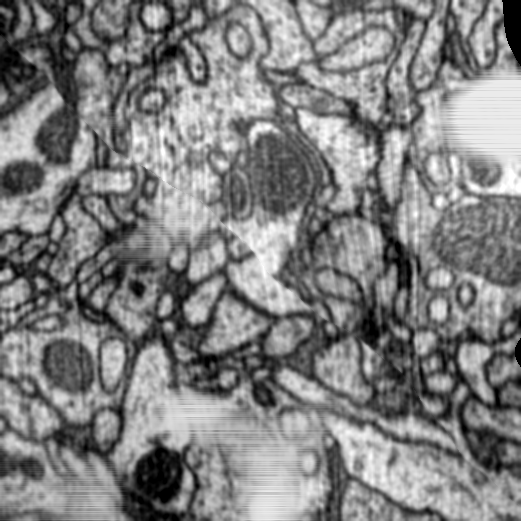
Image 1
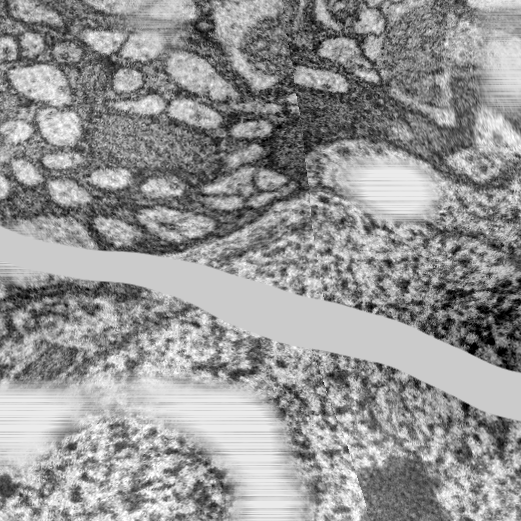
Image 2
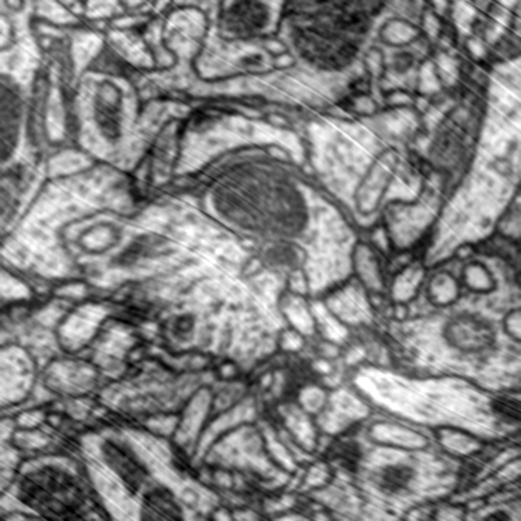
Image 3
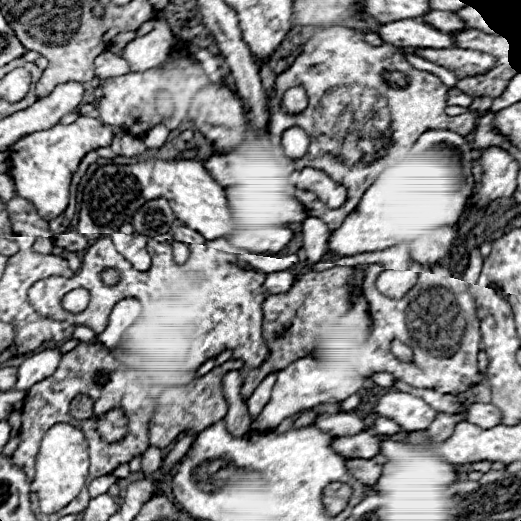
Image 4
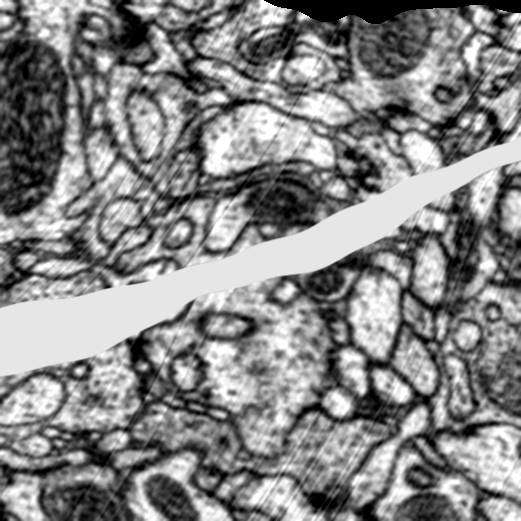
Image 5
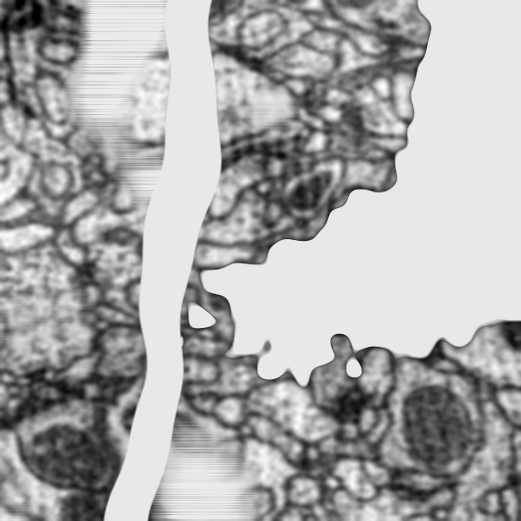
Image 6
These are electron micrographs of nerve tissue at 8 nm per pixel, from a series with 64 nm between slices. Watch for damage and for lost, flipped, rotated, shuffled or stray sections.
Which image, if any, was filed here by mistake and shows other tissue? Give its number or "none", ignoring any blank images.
2

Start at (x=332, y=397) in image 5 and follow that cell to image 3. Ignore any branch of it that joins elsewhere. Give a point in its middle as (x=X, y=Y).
(x=290, y=341)

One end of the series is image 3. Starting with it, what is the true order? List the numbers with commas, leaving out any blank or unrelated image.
3, 1, 4, 5, 6

